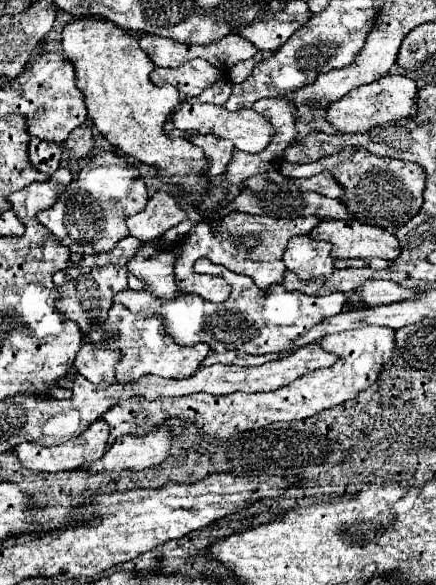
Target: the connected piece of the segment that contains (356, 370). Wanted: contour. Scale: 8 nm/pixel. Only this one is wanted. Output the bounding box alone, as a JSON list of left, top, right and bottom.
[101,327,395,445]

